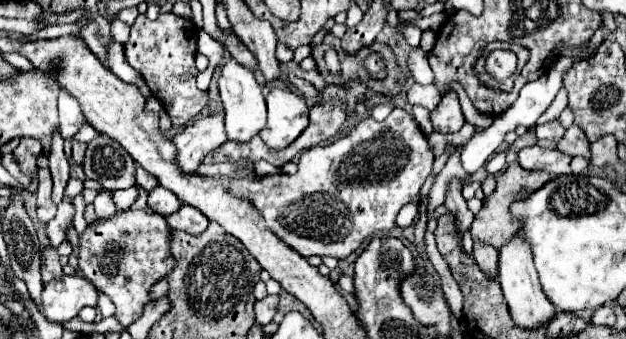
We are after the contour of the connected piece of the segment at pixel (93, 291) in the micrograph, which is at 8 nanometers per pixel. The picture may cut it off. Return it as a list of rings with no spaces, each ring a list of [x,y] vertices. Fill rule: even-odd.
[[[80,275],[50,281],[42,293],[44,315],[52,323],[64,323],[80,313],[82,307],[96,307],[98,289]]]

